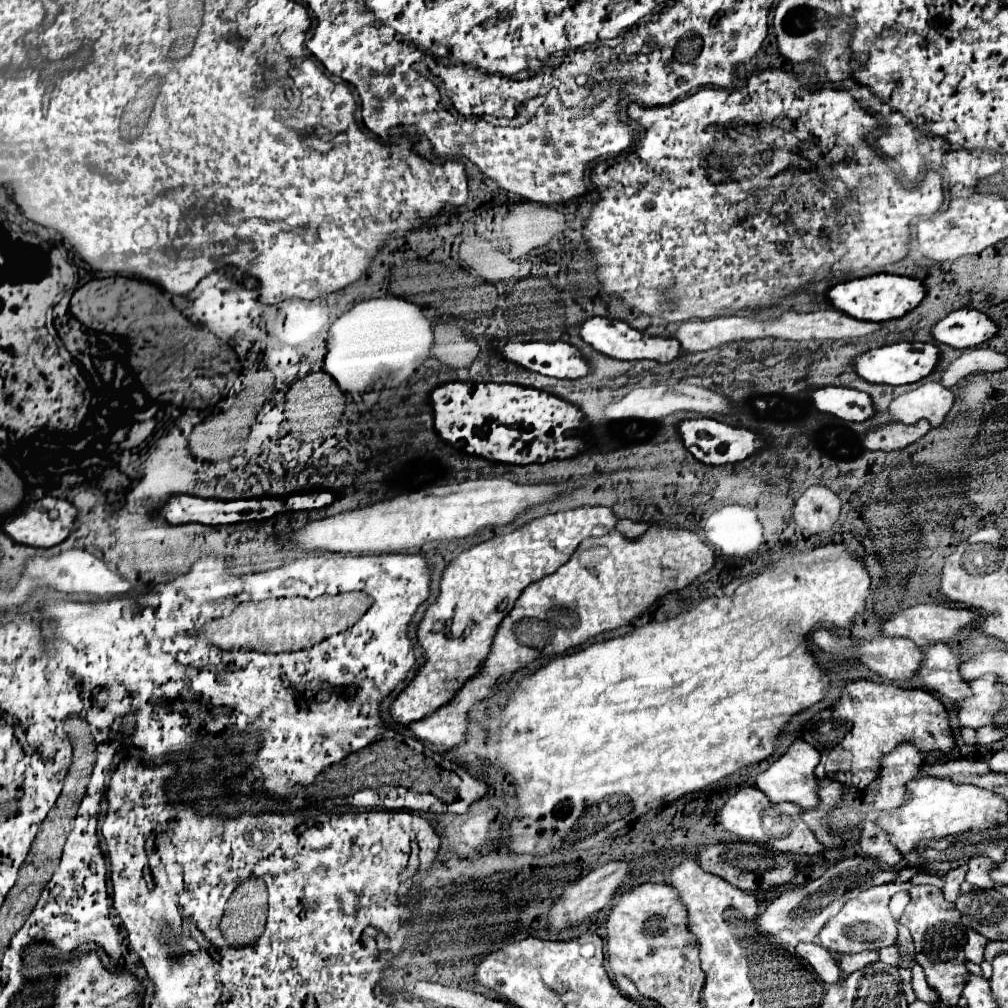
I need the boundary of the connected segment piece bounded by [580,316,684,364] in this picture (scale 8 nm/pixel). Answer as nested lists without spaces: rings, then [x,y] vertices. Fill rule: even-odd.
[[[594,316],[586,322],[582,322],[580,326],[580,334],[582,340],[592,344],[598,352],[616,358],[616,360],[656,360],[660,364],[678,360],[684,352],[680,348],[680,342],[676,342],[676,338],[664,338],[664,336],[648,336],[644,332],[638,332],[636,328],[632,328],[630,324],[622,322],[622,320],[610,320],[610,318],[600,318]]]

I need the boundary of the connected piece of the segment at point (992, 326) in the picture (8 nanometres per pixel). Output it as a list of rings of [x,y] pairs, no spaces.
[[[956,310],[932,328],[934,340],[952,348],[976,348],[998,336],[998,326],[992,318],[978,310]]]

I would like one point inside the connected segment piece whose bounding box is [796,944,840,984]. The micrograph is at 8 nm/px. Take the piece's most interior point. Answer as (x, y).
(822, 961)

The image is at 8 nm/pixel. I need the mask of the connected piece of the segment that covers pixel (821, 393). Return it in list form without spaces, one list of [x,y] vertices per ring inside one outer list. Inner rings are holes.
[[[826,386],[826,388],[810,390],[808,396],[812,398],[818,410],[834,414],[848,422],[864,422],[876,416],[870,394],[860,392],[860,390]]]

